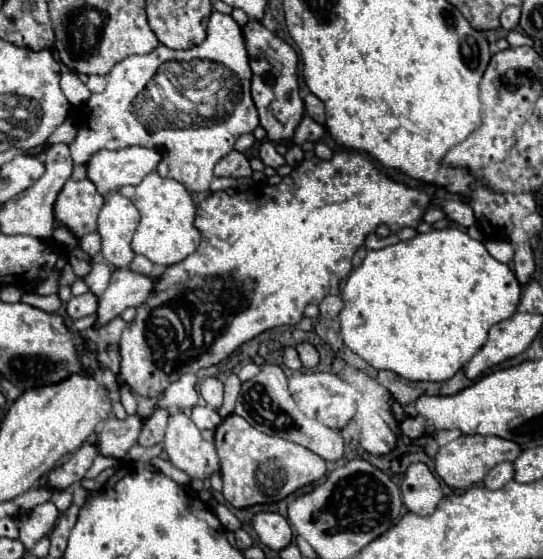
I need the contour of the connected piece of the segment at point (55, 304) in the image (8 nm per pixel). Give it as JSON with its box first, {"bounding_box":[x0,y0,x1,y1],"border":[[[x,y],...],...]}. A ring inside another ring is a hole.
{"bounding_box":[22,293,60,313],"border":[[[24,293],[22,295],[22,301],[32,305],[32,307],[38,307],[42,311],[48,311],[48,313],[54,313],[60,309],[60,299],[58,295],[46,295],[46,297],[40,297],[40,295],[32,295],[32,293]]]}

